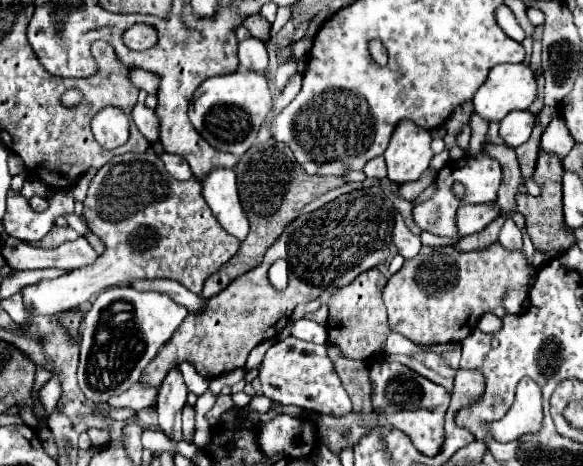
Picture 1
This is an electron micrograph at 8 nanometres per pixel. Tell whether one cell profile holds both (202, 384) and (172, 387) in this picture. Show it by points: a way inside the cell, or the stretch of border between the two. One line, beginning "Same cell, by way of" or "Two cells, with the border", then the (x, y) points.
Two cells, with the border (177, 367), (178, 371), (183, 375), (183, 380), (186, 384), (186, 389), (188, 393)

